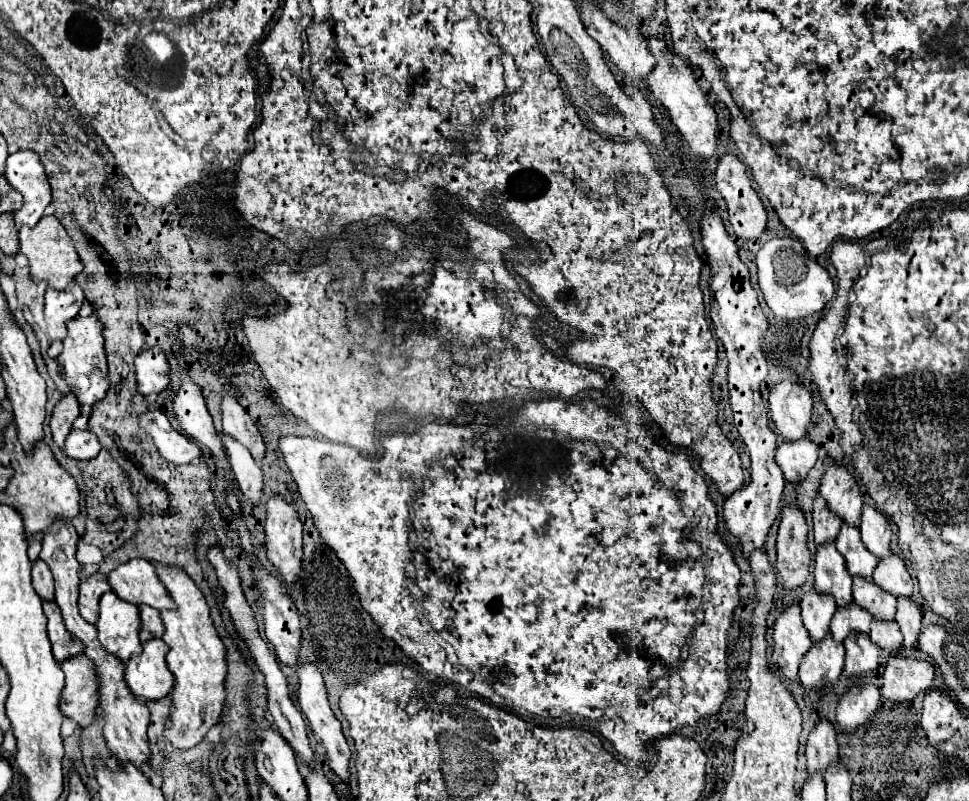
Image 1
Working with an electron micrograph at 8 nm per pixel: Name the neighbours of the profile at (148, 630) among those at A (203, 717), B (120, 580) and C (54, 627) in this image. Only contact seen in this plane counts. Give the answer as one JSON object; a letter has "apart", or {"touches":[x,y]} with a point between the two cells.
{"A":{"touches":[163,623]},"B":{"touches":[150,606]},"C":"apart"}

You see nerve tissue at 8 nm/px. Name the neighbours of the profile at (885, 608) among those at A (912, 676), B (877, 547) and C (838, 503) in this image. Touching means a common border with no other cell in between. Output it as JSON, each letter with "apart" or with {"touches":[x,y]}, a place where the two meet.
{"A":"apart","B":"apart","C":"apart"}

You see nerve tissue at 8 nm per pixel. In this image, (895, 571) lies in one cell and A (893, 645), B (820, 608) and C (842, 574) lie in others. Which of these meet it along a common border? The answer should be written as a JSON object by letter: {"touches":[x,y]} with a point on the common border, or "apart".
{"A":"apart","B":"apart","C":"apart"}

